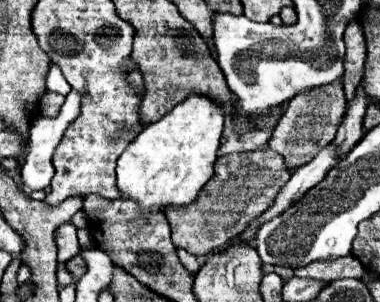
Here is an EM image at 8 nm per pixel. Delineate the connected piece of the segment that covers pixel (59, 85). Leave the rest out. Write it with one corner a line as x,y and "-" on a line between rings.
56,64
50,66
50,72
48,72
48,82
46,82
46,90
50,92
58,92
62,96
66,96
70,92
70,84
66,82
66,78
62,76
60,68

